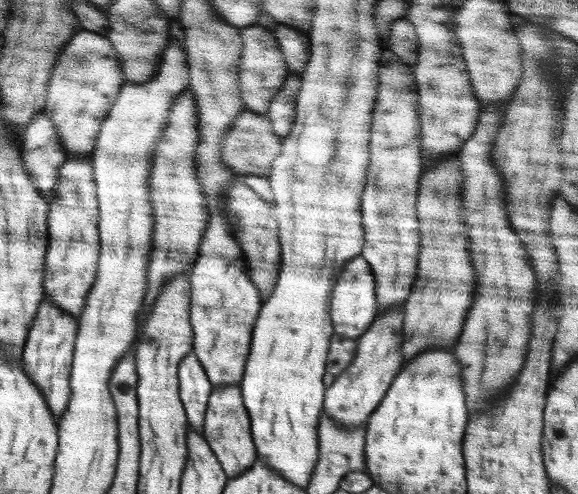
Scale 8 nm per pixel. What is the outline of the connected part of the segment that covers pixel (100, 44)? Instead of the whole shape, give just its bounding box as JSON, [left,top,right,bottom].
[47,29,129,158]

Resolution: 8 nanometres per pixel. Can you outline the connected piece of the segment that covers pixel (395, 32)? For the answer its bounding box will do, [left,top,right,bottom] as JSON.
[388,20,419,68]

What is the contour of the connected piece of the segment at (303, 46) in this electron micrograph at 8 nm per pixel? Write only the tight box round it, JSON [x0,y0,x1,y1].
[273,23,310,75]

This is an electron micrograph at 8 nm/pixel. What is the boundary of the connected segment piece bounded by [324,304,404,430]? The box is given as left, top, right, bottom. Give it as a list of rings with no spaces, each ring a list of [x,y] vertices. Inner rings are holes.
[[[404,304],[386,307],[367,332],[356,339],[358,350],[355,352],[355,360],[335,377],[324,402],[324,413],[328,413],[333,420],[339,420],[341,426],[346,426],[349,430],[363,426],[376,408],[379,408],[380,401],[387,396],[392,381],[403,368],[403,323]]]

